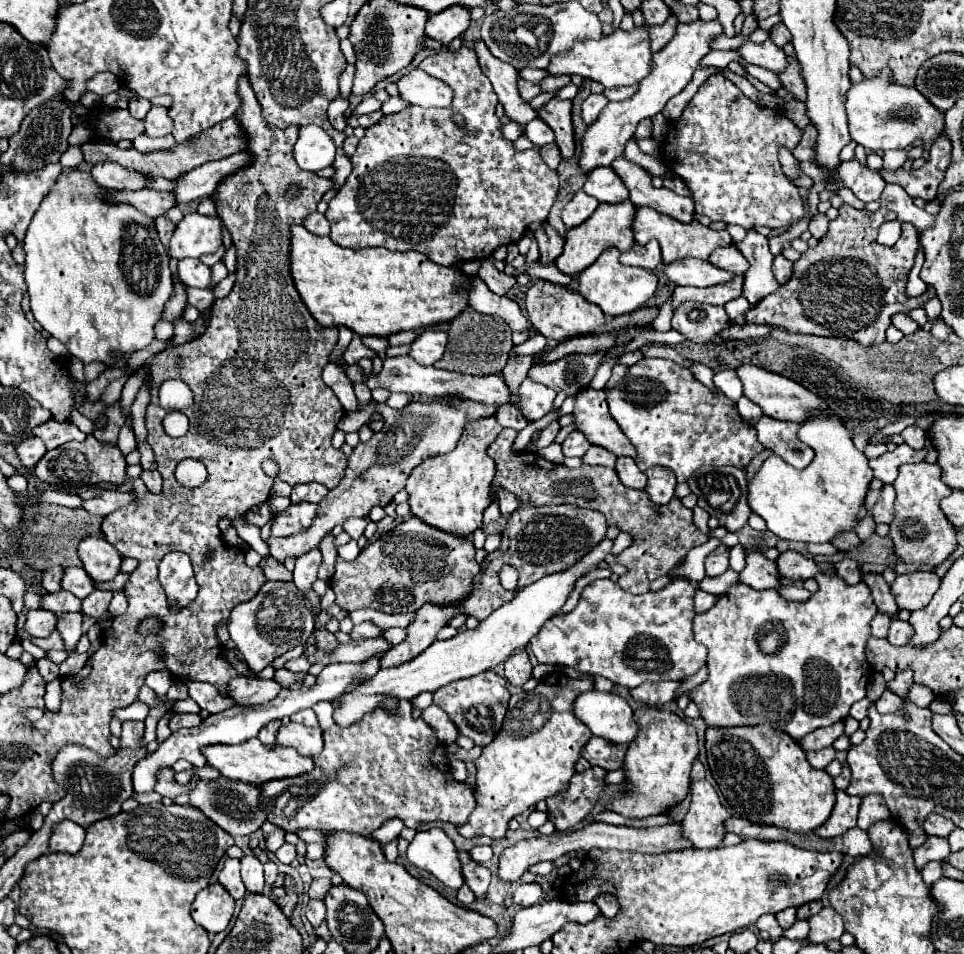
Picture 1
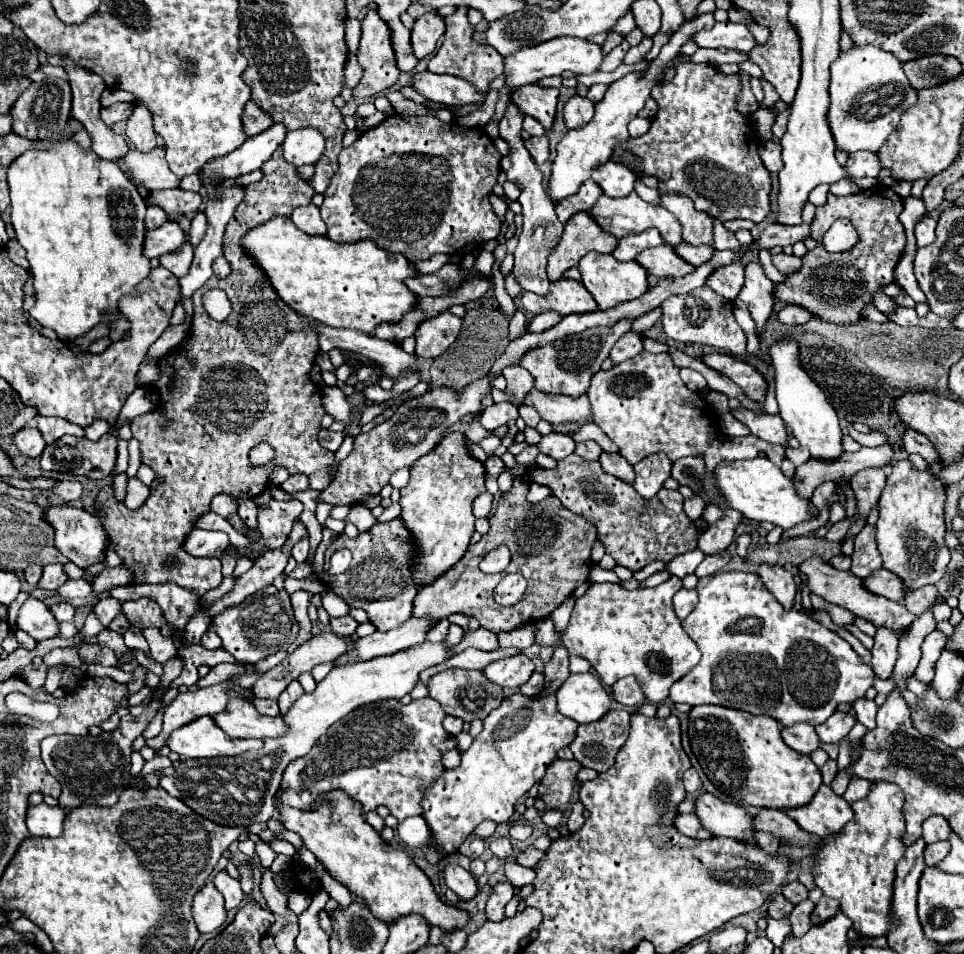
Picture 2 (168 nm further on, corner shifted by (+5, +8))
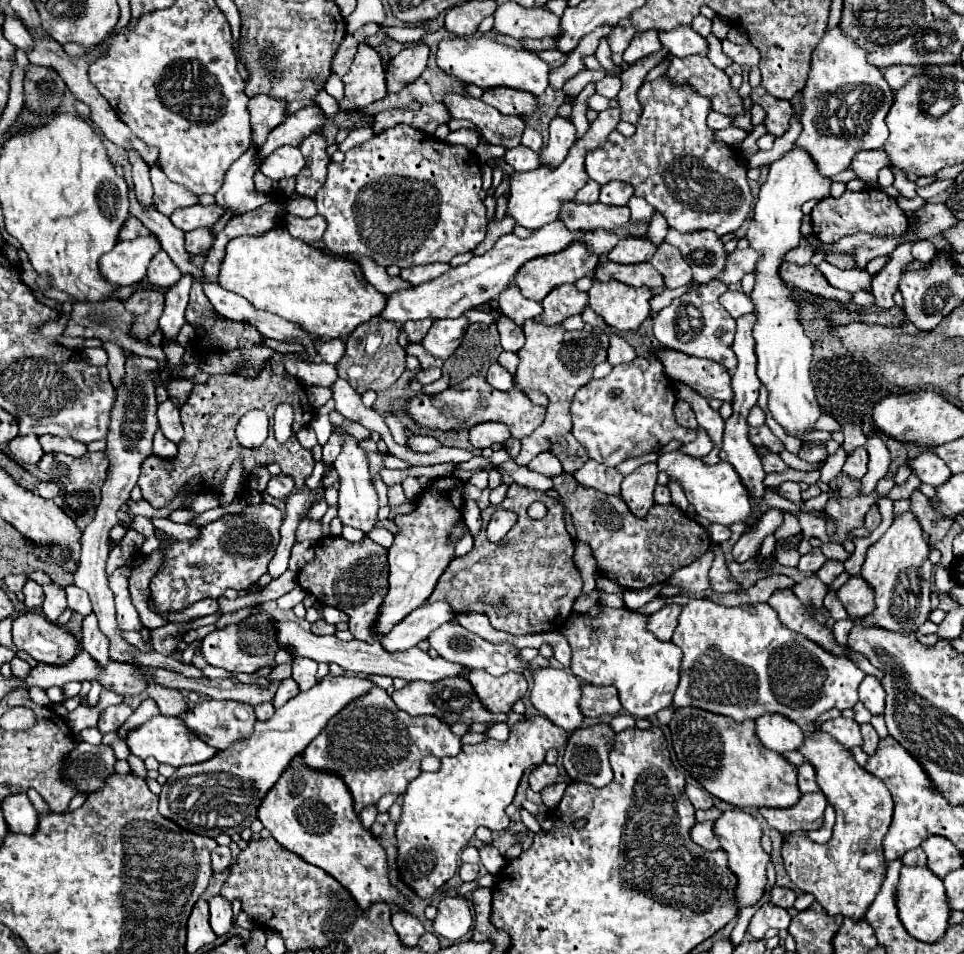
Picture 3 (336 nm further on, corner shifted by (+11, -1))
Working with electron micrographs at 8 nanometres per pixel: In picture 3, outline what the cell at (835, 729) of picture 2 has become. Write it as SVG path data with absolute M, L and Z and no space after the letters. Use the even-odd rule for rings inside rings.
M833 718L833 720L827 720L821 724L821 730L831 734L837 742L841 742L845 748L855 748L855 746L861 746L863 744L863 736L861 736L861 730L859 730L859 724L851 718Z

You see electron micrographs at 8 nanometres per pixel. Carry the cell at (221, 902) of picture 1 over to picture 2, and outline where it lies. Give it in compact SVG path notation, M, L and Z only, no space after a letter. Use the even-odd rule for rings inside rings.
M209 881L193 897L193 919L201 933L211 933L225 923L225 899L217 887Z

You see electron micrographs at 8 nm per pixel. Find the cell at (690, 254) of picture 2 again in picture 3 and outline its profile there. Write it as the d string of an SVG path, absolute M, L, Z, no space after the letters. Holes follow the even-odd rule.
M661 244L649 262L663 276L665 288L669 288L669 290L685 286L693 278L689 264L683 260L679 250L671 244Z

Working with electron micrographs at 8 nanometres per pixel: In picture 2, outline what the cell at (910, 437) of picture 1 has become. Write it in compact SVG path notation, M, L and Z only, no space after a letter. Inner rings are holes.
M911 427L905 429L903 449L905 449L907 453L919 453L921 457L925 457L927 463L929 463L929 467L931 467L935 461L939 461L939 459L937 459L937 453L933 451L933 443L929 443L929 439L927 439L925 435L917 433L917 431L911 429Z

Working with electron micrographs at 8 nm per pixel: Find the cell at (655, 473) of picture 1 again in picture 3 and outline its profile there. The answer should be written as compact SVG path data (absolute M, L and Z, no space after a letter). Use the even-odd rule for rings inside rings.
M643 464L629 476L625 476L621 482L621 498L637 518L643 518L655 504L653 490L657 474L657 464Z

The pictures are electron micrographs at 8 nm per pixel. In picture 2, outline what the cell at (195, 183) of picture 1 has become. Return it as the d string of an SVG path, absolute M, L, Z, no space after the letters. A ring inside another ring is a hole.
M271 125L261 135L249 137L249 141L243 143L237 151L231 151L225 157L215 157L209 163L205 163L201 175L209 179L227 179L251 173L259 169L271 157L271 153L283 143L285 133L285 127Z

